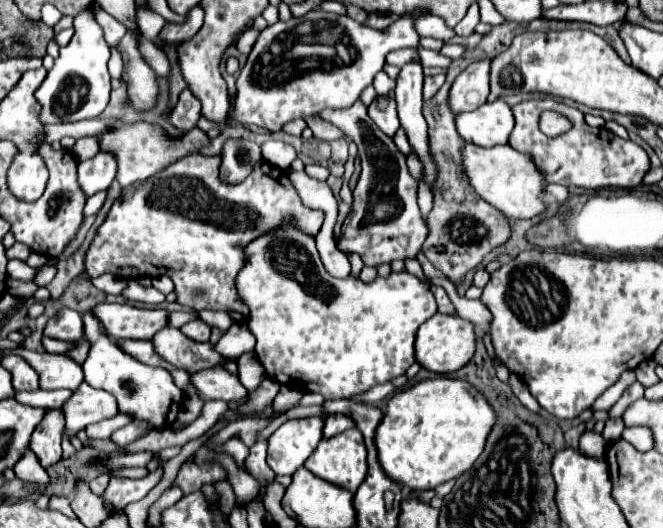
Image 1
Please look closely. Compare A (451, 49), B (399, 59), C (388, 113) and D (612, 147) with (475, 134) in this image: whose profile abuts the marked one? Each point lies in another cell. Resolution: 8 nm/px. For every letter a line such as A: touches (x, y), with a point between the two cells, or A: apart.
A: apart
B: apart
C: apart
D: touches (513, 125)

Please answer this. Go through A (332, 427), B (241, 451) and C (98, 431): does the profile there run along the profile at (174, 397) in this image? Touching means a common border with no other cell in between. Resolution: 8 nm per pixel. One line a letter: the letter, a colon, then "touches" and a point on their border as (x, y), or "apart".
A: apart
B: apart
C: touches (127, 413)

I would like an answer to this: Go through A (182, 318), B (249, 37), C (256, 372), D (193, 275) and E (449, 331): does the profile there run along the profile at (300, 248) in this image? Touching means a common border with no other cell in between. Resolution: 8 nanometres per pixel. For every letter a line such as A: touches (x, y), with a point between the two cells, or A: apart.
A: apart
B: apart
C: touches (261, 363)
D: touches (244, 261)
E: touches (416, 334)

